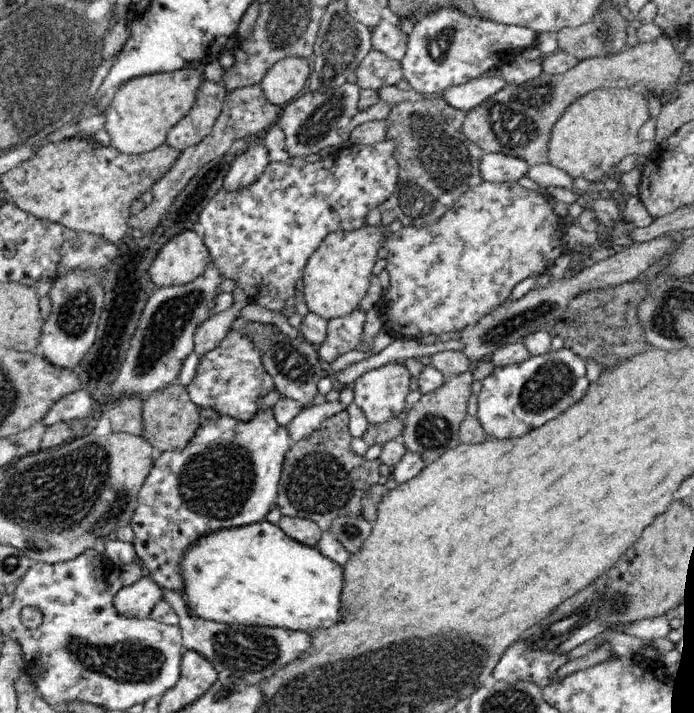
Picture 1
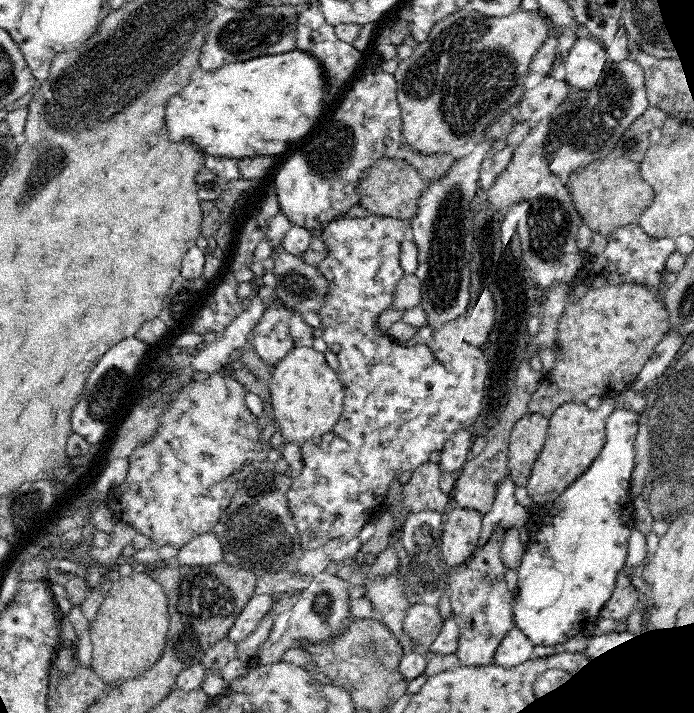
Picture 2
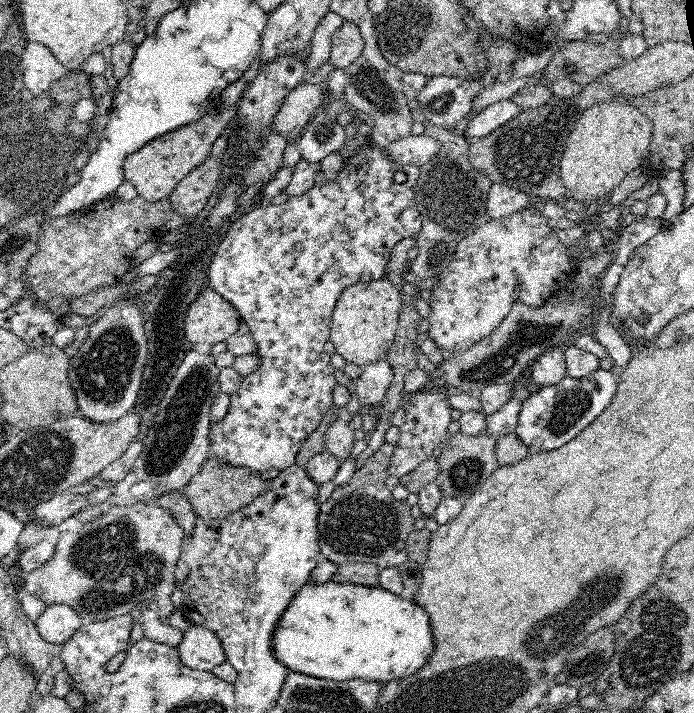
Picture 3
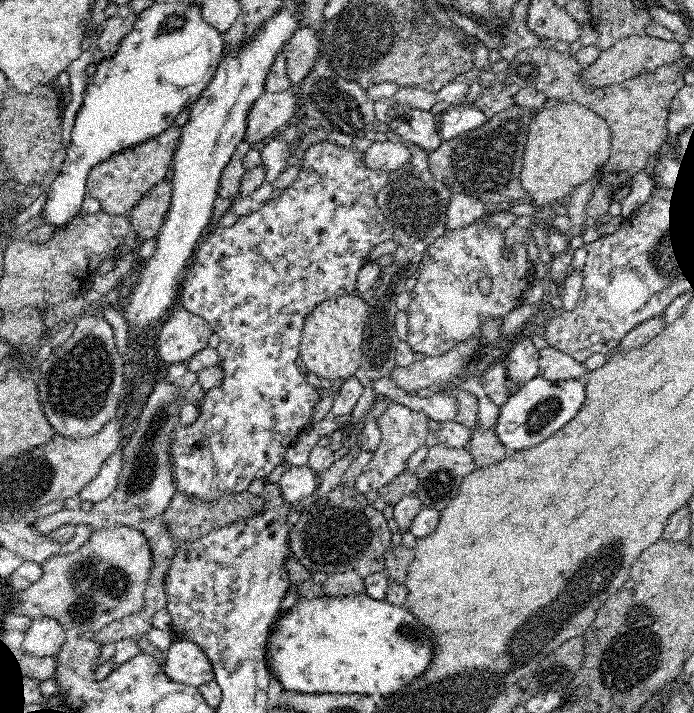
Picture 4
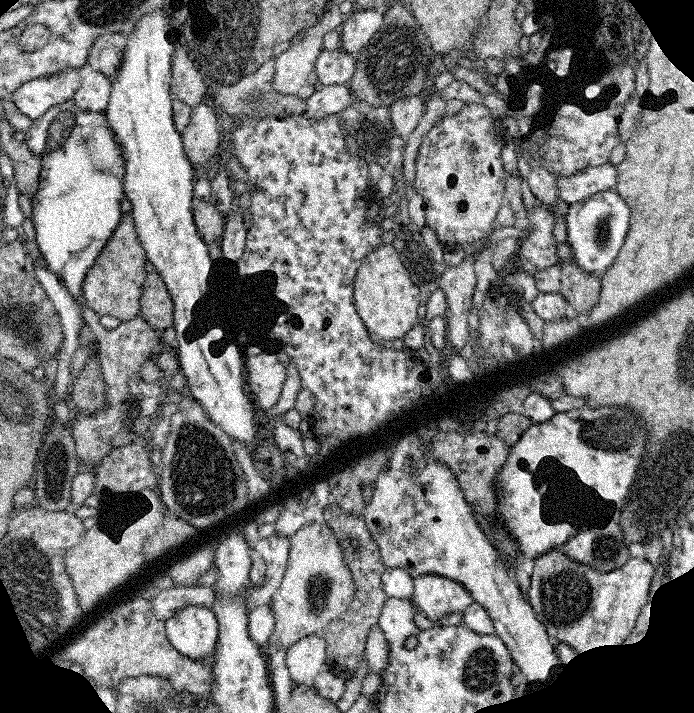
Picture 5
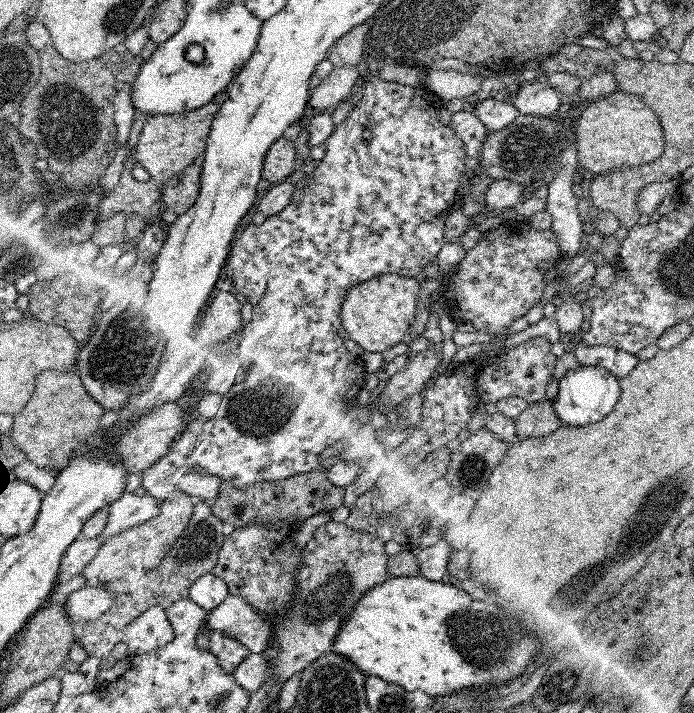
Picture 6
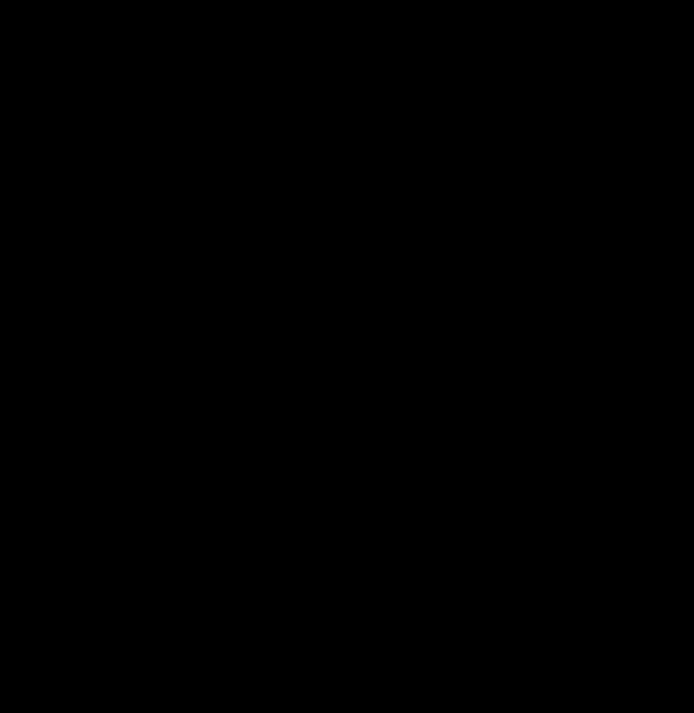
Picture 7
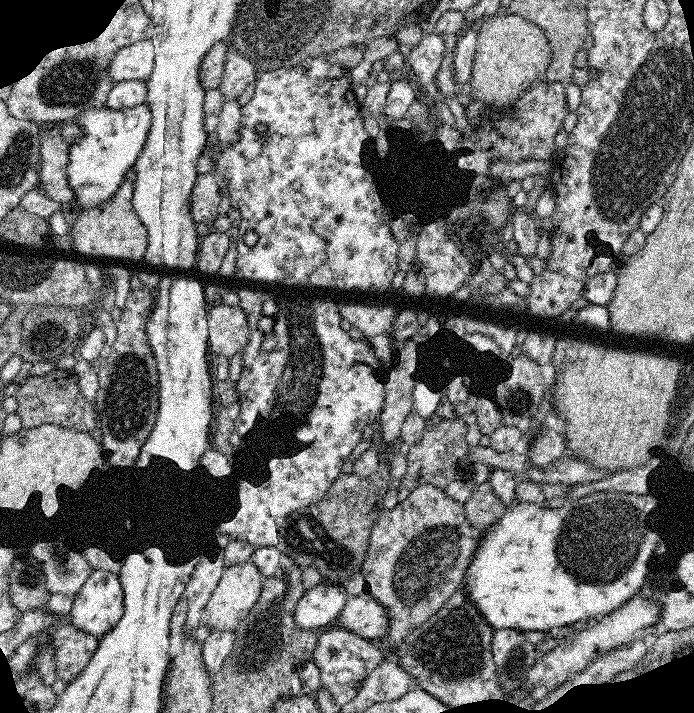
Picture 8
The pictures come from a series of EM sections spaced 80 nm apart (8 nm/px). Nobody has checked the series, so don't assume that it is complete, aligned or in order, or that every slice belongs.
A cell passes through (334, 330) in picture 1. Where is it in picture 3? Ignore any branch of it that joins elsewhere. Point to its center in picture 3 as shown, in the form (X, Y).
(374, 385)

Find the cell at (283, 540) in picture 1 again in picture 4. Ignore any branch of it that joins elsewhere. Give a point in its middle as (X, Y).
(325, 645)

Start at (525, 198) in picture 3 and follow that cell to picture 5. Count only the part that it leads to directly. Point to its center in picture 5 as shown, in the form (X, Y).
(406, 113)

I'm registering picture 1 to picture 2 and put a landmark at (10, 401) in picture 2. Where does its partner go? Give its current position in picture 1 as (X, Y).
(628, 421)

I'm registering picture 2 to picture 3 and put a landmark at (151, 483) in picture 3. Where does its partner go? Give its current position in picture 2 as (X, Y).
(452, 167)

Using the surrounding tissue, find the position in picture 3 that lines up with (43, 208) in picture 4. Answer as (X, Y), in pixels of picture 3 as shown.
(79, 187)

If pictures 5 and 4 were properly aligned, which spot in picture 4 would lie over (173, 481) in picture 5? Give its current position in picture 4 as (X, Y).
(51, 361)

